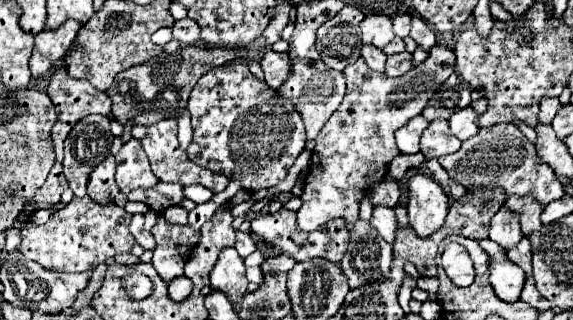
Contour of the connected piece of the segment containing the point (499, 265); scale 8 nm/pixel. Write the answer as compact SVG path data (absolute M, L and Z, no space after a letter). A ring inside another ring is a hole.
M482 240L480 246L490 254L490 284L496 296L504 302L520 300L520 292L524 286L524 272L516 264L506 258L506 250L502 250L492 240Z

